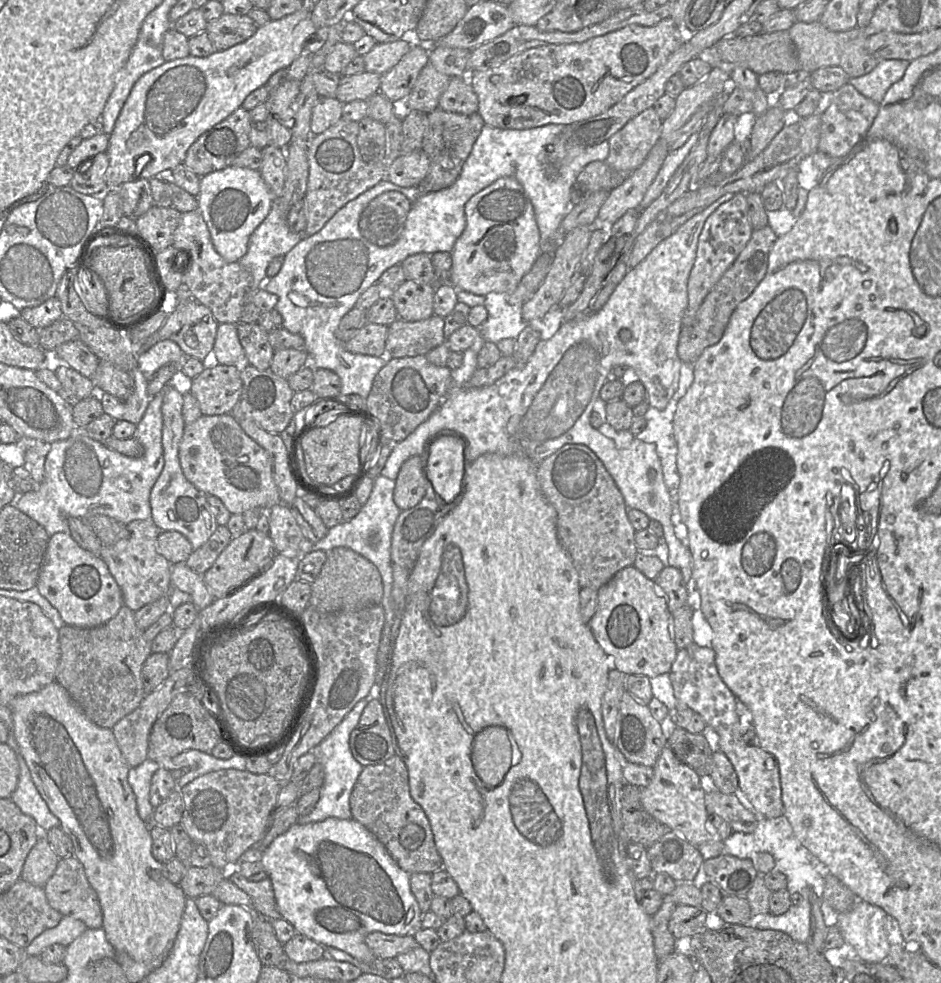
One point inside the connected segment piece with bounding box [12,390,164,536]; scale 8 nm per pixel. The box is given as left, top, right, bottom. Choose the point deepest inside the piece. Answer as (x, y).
(83, 477)

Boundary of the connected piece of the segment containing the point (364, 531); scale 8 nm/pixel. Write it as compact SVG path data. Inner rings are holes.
M381 474L378 475L374 479L373 489L367 502L354 518L329 528L326 535L316 543L312 543L306 538L305 543L301 545L298 551L298 554L305 555L317 550L328 551L336 547L346 547L368 559L381 574L384 593L380 605L383 607L384 613L390 613L392 620L395 619L395 616L391 596L393 574L390 547L393 528L401 512L393 499L394 488L395 480L388 479Z

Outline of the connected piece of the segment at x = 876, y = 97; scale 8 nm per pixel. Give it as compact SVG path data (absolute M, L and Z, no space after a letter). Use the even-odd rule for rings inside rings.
M883 59L871 72L857 78L850 78L848 84L880 104L888 89L904 76L908 66L907 60Z

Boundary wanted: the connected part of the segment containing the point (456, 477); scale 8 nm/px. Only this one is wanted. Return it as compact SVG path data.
M443 435L427 443L420 456L424 478L430 481L436 493L447 503L453 502L463 491L464 451L465 446L455 435Z

